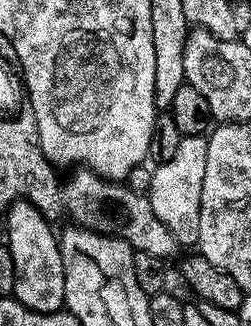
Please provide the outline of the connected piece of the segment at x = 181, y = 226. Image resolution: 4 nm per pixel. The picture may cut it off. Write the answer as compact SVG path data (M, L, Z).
M205 136L182 137L172 159L158 163L151 176L147 195L157 218L165 224L168 235L183 246L198 245L201 226L201 187L205 180L208 142Z

